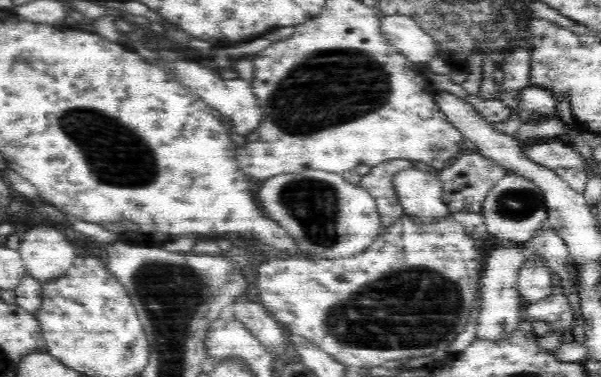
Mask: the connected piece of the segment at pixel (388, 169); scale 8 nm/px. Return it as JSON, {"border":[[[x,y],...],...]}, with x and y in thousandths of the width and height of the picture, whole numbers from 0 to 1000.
{"border":[[[649,422],[626,443],[619,443],[609,464],[602,464],[599,491],[616,504],[629,546],[636,602],[647,599],[672,565],[659,517],[652,472],[662,454],[686,448],[689,432],[679,422]]]}

